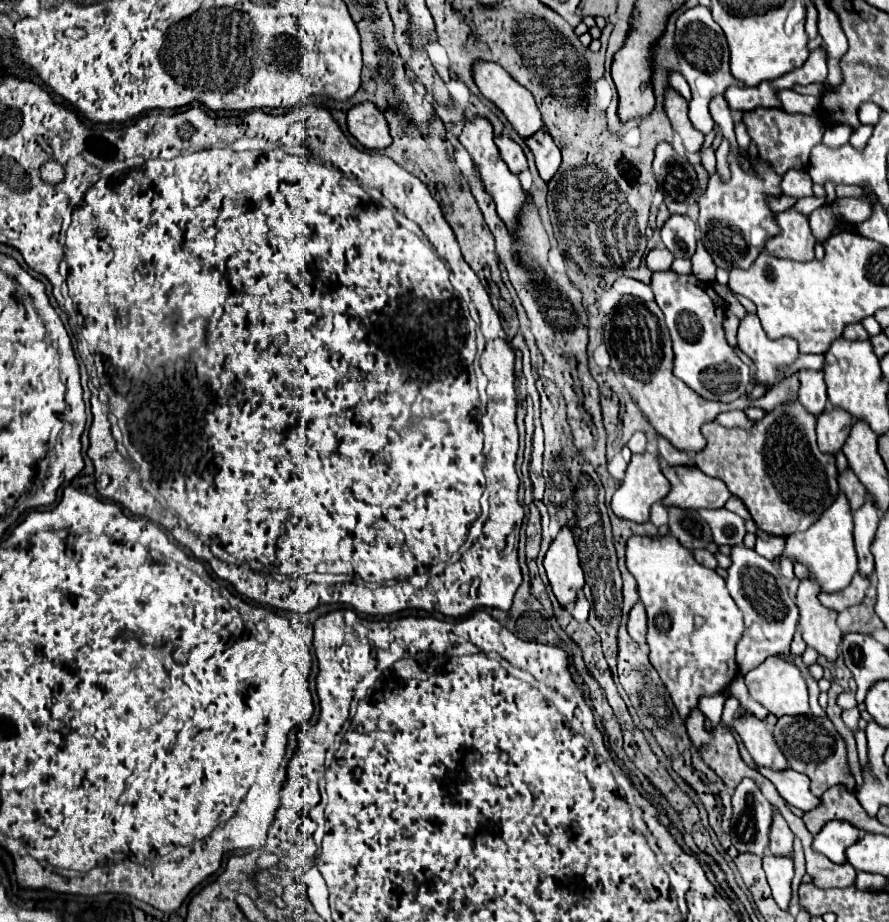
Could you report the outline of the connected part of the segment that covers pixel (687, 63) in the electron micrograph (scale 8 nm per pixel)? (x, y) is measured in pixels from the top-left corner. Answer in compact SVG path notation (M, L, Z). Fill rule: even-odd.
M706 6L688 8L684 14L678 16L674 48L676 48L676 54L678 54L678 70L686 78L686 82L690 84L690 90L692 90L690 120L702 134L708 134L714 128L714 120L710 120L708 102L716 94L722 94L728 86L740 86L742 82L736 80L730 74L730 64L728 64L730 52L728 52L728 44L726 44L724 32L712 20L712 14L710 14L710 10Z

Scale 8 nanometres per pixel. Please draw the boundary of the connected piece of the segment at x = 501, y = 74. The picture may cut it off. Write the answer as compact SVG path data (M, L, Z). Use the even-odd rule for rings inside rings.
M480 60L480 62L472 64L472 74L474 74L474 82L476 82L480 94L486 100L490 100L498 110L502 110L502 114L506 116L506 120L512 124L512 128L520 136L530 136L530 134L534 134L536 130L540 130L544 126L542 116L540 116L540 112L536 108L536 102L534 102L532 94L524 86L520 86L502 66L498 66L494 62Z

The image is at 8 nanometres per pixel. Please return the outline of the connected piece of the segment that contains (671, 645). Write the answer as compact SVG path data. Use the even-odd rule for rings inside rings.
M670 534L662 538L632 536L626 544L626 566L638 582L638 596L648 616L646 642L650 646L650 664L658 670L676 710L680 712L680 718L686 722L690 712L698 708L702 696L714 696L726 690L736 678L738 664L734 660L734 648L744 630L742 612L730 598L724 578L698 564L692 558L692 552L680 546L680 542L676 542Z

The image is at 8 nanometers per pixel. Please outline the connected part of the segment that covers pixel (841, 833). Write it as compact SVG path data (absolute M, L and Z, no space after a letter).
M828 820L828 824L824 824L824 828L820 828L820 832L814 836L812 848L828 856L832 862L844 862L844 850L858 838L860 830L856 826L848 824L846 820Z

